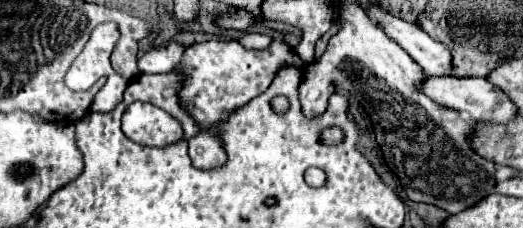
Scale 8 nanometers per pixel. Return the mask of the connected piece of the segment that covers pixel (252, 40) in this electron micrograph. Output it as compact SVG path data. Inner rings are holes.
M246 32L242 38L240 38L242 46L246 50L266 50L270 48L272 44L272 38L266 36L266 34L256 34L256 32Z

